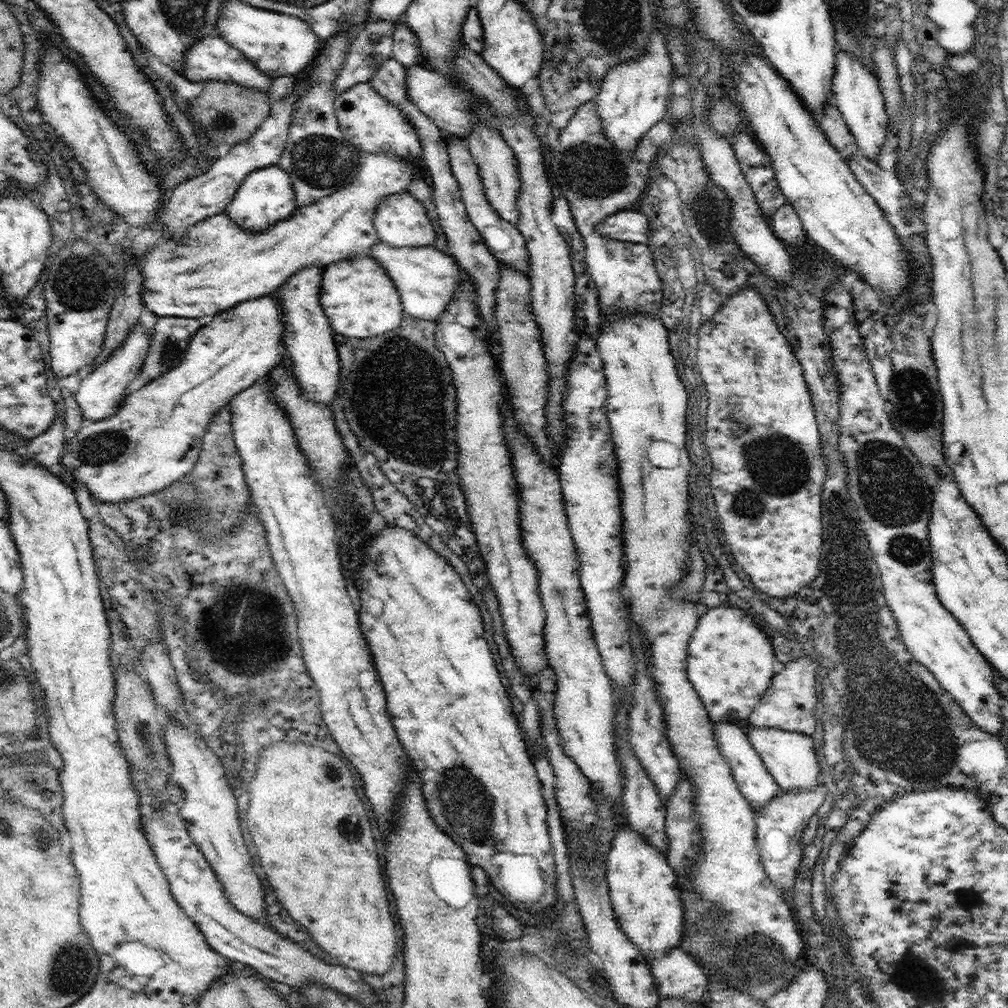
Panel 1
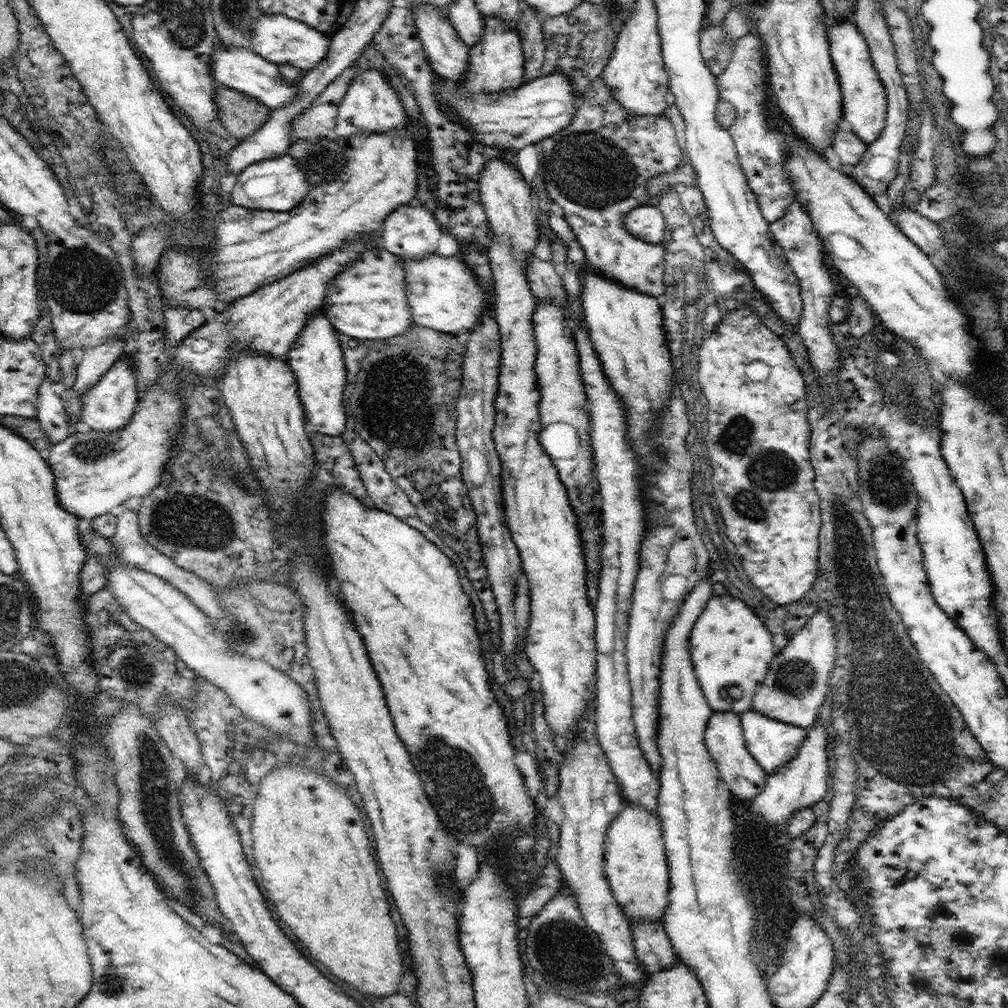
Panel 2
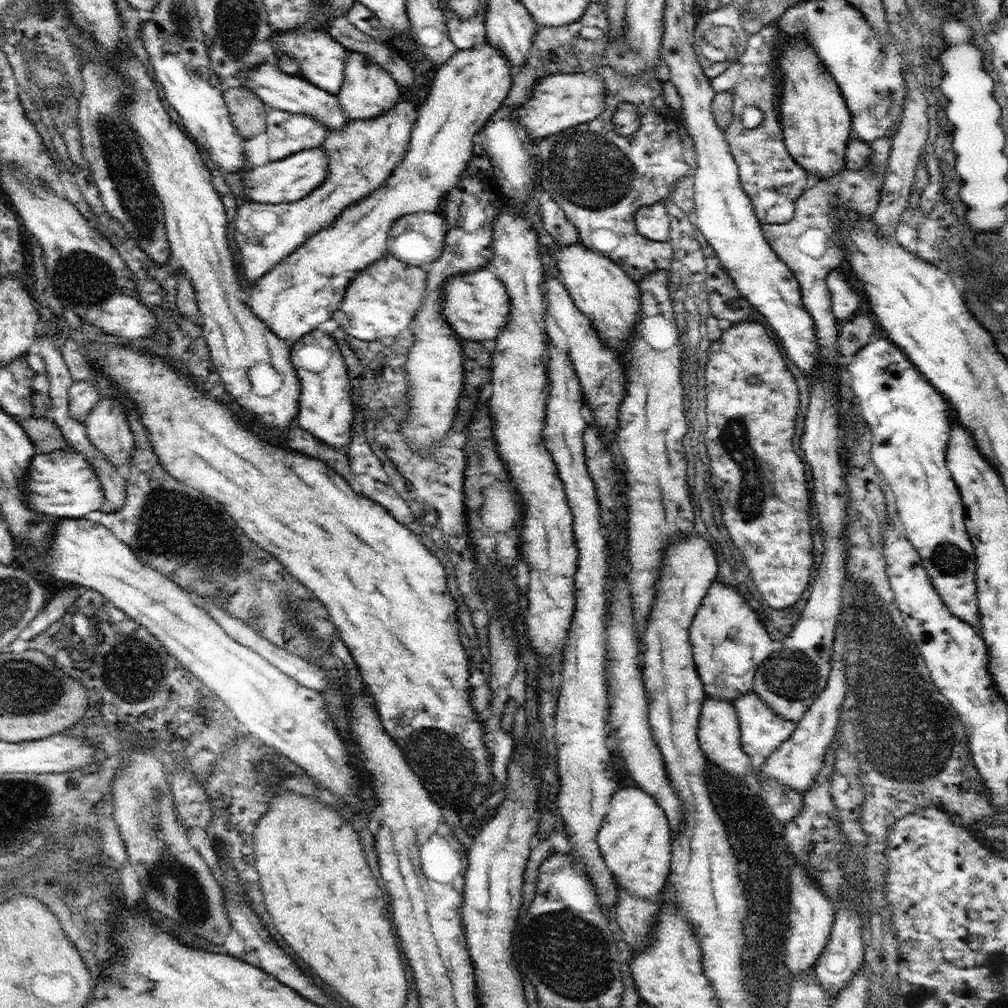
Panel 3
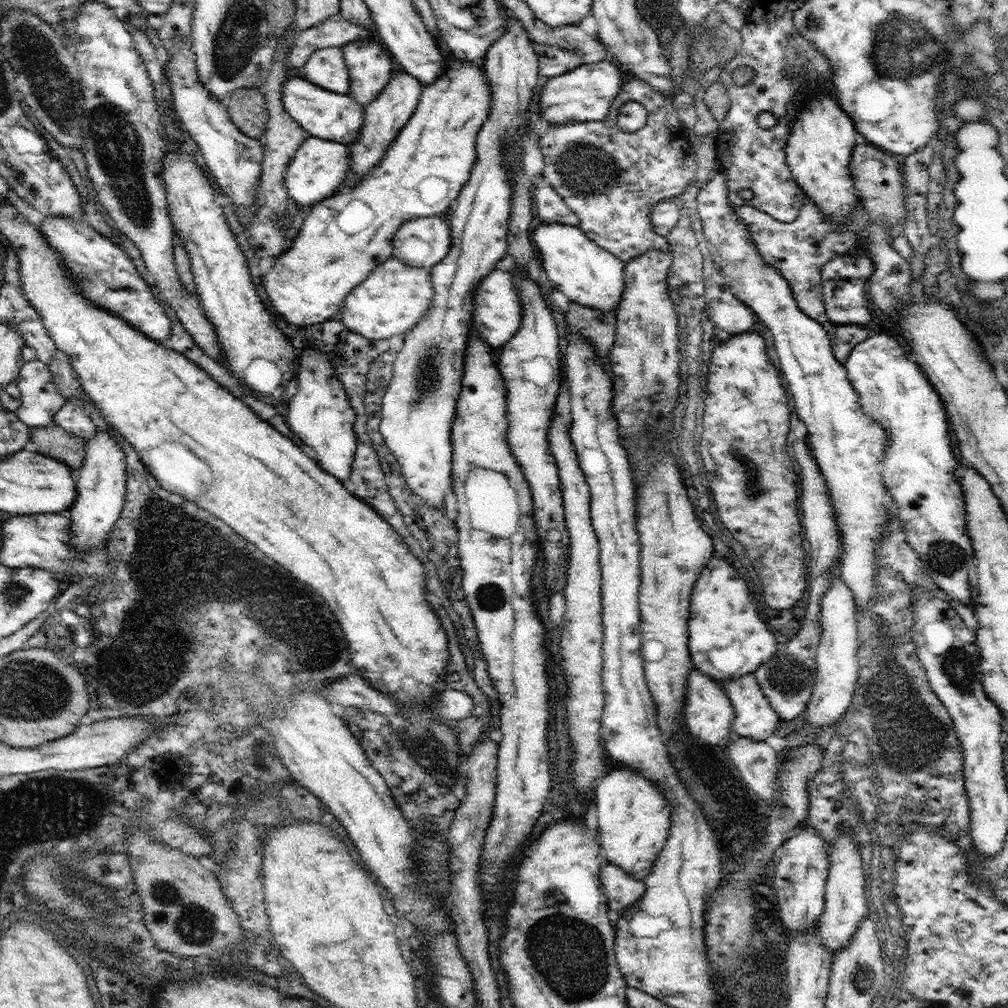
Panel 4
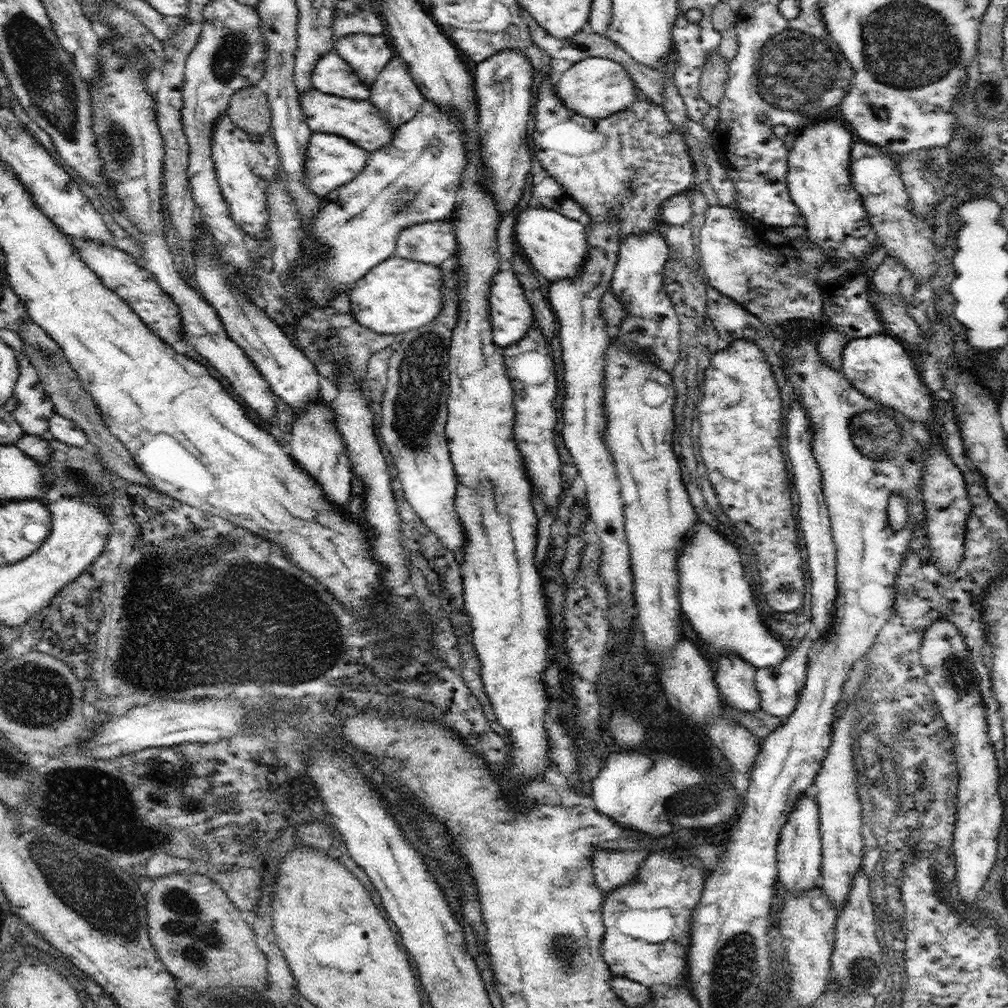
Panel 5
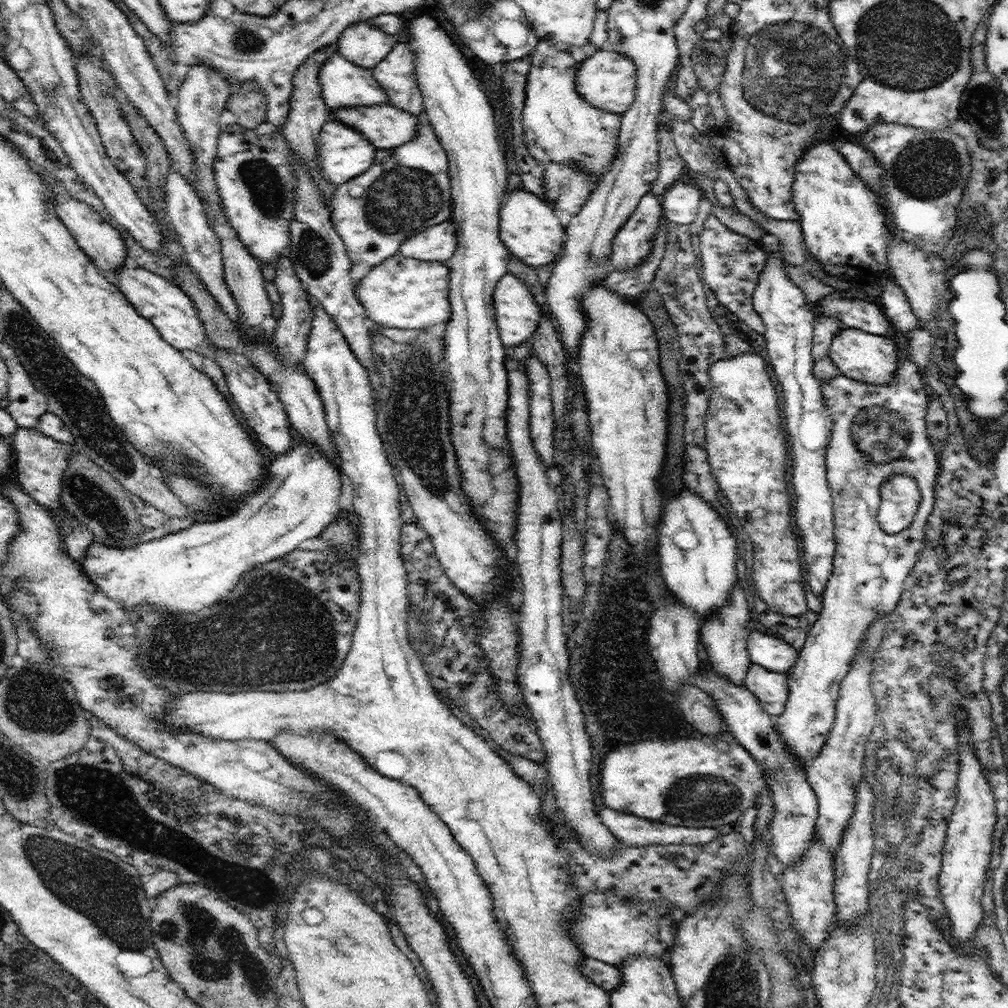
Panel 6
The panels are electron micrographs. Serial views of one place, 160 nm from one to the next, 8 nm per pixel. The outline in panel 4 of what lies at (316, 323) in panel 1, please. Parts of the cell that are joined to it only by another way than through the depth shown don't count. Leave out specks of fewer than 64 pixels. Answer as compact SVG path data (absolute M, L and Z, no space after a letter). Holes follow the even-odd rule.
M320 349L300 355L296 364L294 388L286 402L288 410L284 417L290 430L298 435L304 448L316 458L321 468L349 487L351 464L358 445L353 427L356 413L342 381L332 368L329 356Z

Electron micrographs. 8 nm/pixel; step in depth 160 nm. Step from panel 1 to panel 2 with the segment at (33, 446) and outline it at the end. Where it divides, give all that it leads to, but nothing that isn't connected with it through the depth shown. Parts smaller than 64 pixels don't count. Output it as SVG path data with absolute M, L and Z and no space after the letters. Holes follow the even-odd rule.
M46 374L46 379L39 388L38 412L36 413L36 419L44 429L52 446L59 444L71 434L62 398L52 390L53 383Z

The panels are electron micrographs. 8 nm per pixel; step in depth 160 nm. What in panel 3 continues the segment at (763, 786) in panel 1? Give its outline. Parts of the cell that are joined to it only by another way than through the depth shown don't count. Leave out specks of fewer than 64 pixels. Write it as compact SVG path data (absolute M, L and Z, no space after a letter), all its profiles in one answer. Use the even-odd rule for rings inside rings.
M706 694L699 716L697 735L707 760L716 764L721 770L734 776L746 776L755 772L750 757L743 751L741 745L739 718L733 703L716 700Z

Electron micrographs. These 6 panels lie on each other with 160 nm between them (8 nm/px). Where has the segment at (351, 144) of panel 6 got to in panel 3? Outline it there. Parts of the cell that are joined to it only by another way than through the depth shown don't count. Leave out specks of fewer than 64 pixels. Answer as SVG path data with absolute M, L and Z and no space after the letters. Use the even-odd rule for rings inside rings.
M323 143L316 148L308 148L288 155L282 160L268 161L256 165L245 174L243 189L247 199L264 204L291 203L302 200L307 194L318 188L327 177L328 156Z

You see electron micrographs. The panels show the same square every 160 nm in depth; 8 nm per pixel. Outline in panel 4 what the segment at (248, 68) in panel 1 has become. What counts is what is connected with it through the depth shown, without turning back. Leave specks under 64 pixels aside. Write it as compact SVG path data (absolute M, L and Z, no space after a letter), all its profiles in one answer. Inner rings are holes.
M290 77L283 86L281 100L284 109L308 135L340 144L355 143L359 139L364 118L364 107L351 96L324 90L304 77Z

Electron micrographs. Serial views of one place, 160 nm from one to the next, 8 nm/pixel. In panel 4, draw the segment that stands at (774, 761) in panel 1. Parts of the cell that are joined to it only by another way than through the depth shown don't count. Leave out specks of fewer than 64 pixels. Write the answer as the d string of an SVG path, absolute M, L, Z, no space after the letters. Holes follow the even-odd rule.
M753 672L727 680L722 687L733 704L733 734L764 741L774 734L781 718L765 697Z

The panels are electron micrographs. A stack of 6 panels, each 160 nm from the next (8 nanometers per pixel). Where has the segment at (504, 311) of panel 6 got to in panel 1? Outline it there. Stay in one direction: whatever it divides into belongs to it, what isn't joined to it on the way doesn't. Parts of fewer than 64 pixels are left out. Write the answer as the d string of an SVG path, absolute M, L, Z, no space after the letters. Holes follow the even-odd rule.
M378 241L369 255L379 262L380 266L384 266L384 270L390 274L390 280L396 284L396 290L400 292L404 310L414 318L438 322L461 287L459 282L462 271L456 264L455 258L446 251L436 249L433 244L398 248Z

